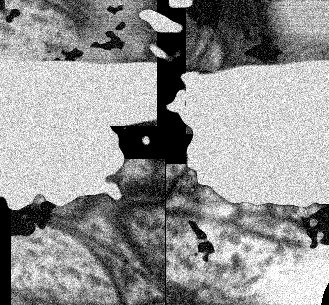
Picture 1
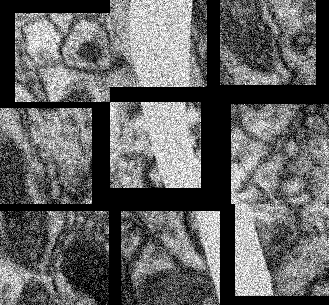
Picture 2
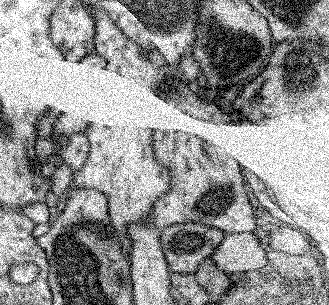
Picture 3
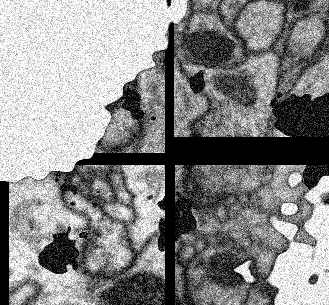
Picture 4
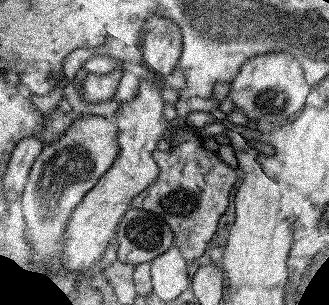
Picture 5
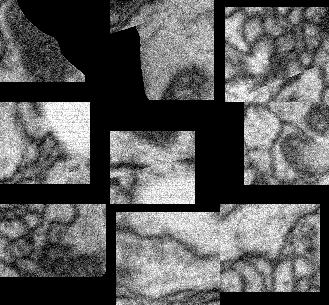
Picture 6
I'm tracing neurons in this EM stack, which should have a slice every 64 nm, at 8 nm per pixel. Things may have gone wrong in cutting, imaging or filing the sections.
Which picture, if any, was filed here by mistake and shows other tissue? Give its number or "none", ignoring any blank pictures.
1

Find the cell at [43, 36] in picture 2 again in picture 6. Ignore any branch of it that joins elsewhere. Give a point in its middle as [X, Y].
[259, 126]

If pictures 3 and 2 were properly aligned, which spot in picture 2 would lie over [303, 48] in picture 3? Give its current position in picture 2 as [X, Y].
[27, 262]

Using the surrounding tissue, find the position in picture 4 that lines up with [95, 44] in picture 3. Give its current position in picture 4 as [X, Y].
[125, 231]

